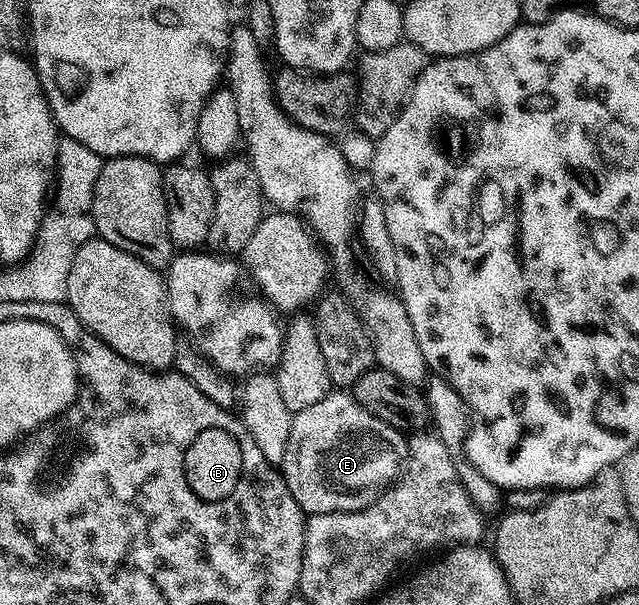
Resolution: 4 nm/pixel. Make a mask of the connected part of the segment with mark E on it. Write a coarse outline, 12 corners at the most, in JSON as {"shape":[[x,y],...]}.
{"shape":[[352,392],[293,414],[279,468],[305,514],[394,484],[402,430]]}

